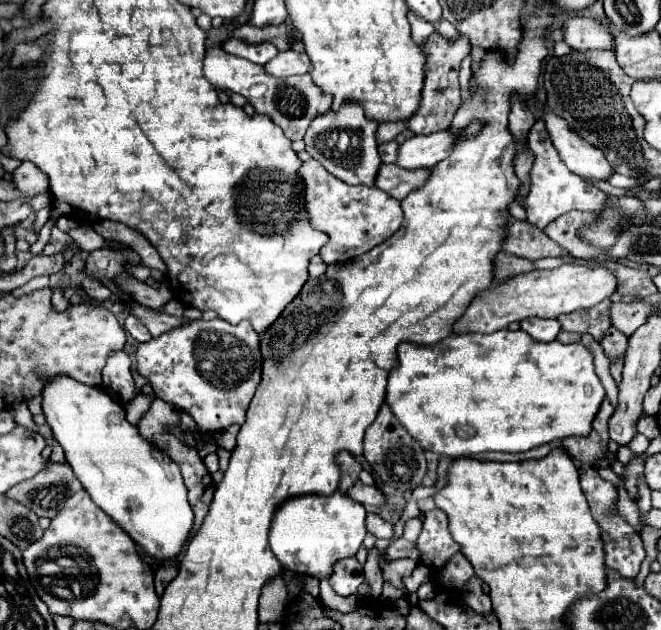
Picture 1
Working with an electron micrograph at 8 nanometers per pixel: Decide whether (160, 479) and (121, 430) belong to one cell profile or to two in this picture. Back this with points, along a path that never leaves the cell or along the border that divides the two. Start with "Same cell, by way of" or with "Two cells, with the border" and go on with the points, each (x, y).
Same cell, by way of (133, 457)

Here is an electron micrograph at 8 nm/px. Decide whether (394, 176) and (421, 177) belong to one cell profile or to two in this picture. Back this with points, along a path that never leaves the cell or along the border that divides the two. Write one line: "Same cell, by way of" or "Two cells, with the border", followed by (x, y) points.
Same cell, by way of (408, 178)

